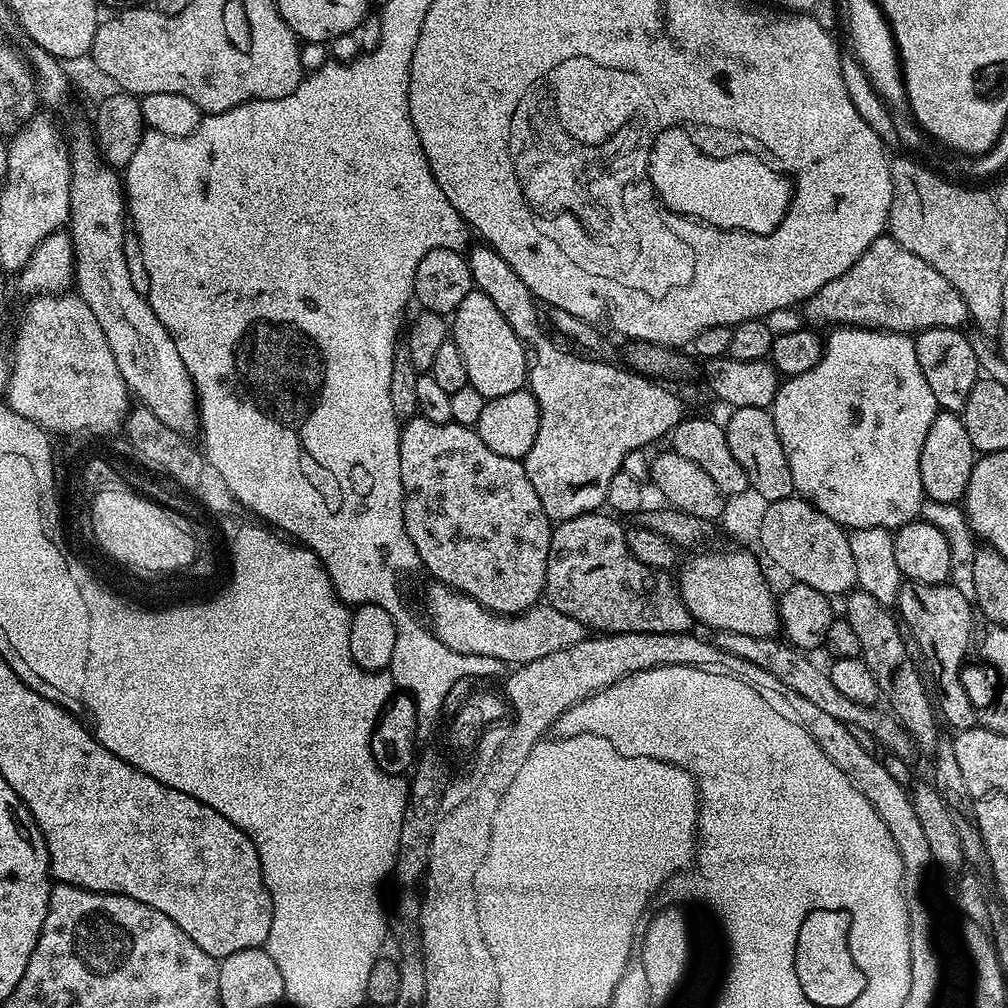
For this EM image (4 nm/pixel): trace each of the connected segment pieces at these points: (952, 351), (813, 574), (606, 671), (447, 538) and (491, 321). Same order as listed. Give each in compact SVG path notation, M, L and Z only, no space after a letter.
M925 328L914 336L918 366L922 366L922 374L926 374L926 386L930 386L930 394L934 394L937 409L957 414L963 413L970 390L974 390L982 376L972 341L964 334L958 328Z
M791 496L786 499L773 500L764 512L761 520L759 545L768 554L767 559L785 568L797 583L812 586L827 596L845 595L857 585L857 572L852 558L852 550L845 529L801 497Z
M691 631L686 632L667 632L658 634L657 632L614 632L611 634L596 634L591 638L586 638L578 642L578 646L570 646L566 650L558 650L554 654L546 654L546 658L538 658L529 664L521 664L515 669L516 672L508 680L507 701L511 704L522 704L524 706L524 720L536 722L536 728L542 728L544 722L553 722L554 717L559 712L568 710L568 704L572 700L583 696L584 692L591 692L596 688L600 690L600 684L609 684L616 680L616 676L632 672L632 668L645 668L648 670L648 664L720 664L723 668L728 668L728 672L738 674L738 678L743 678L750 682L752 686L764 684L762 673L759 668L752 662L744 661L734 654L723 652L722 649L715 646L714 643L707 639L699 640L698 637L692 636Z
M417 415L407 421L400 430L400 477L404 487L404 525L406 534L410 534L410 542L414 550L420 555L420 563L423 571L432 575L433 581L447 584L449 588L455 588L458 592L465 592L470 598L474 598L482 606L486 606L491 612L501 614L519 614L527 612L529 608L541 599L544 592L544 579L546 578L546 566L548 565L548 551L552 541L553 521L549 520L542 502L538 502L538 494L534 494L534 486L530 486L530 478L526 474L523 463L514 458L506 458L502 454L494 454L486 442L476 433L475 428L467 428L461 424L447 423L435 424Z
M474 290L462 298L450 320L450 340L458 346L458 350L462 350L468 383L478 390L478 394L493 400L502 394L514 394L525 387L530 369L526 345L484 292Z

